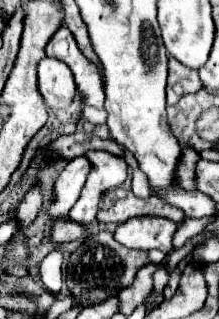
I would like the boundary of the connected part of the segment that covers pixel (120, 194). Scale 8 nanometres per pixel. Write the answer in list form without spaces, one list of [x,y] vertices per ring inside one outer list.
[[[121,187],[103,193],[97,219],[103,223],[125,223],[133,217],[145,217],[145,215],[169,217],[169,221],[177,225],[185,221],[185,213],[181,213],[181,209],[161,201],[159,197],[151,195],[149,199],[137,199],[131,191]]]

